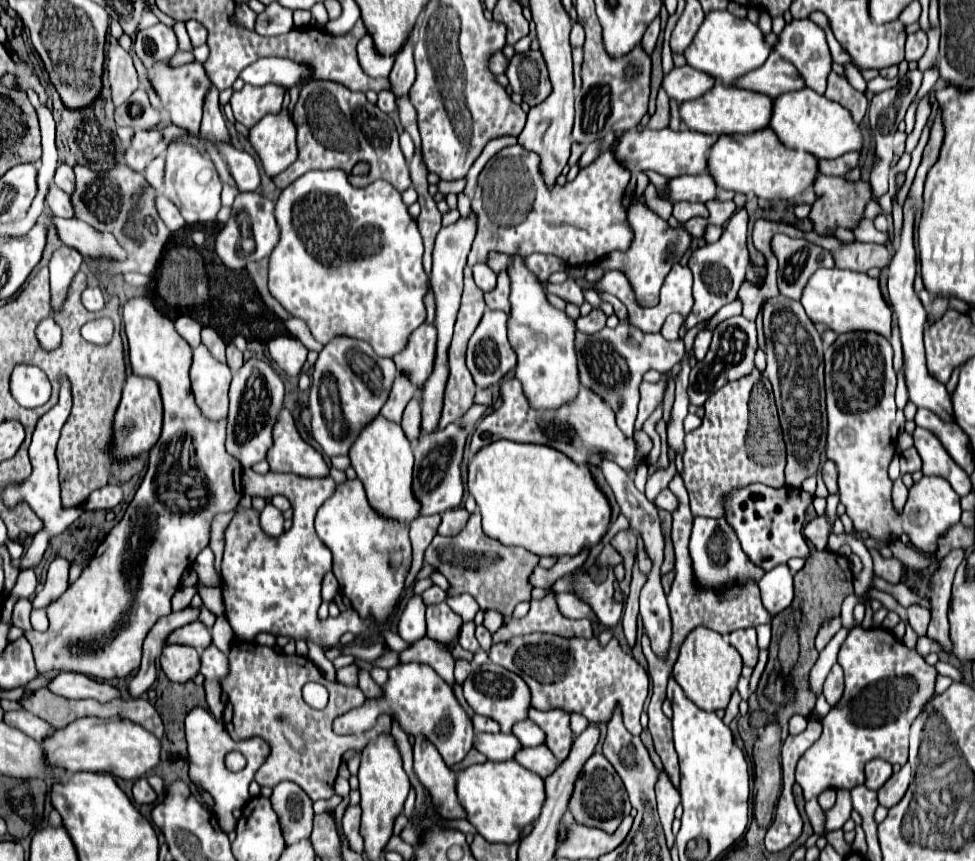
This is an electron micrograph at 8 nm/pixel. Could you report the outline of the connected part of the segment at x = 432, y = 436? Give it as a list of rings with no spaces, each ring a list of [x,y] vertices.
[[[450,423],[446,429],[436,429],[422,433],[418,439],[418,447],[414,449],[416,465],[414,465],[414,495],[422,505],[422,515],[444,513],[462,503],[464,497],[464,481],[462,481],[462,453],[468,431],[458,423]]]

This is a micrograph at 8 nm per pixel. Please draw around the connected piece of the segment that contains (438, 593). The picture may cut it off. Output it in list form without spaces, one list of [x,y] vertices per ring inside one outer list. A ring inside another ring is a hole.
[[[432,585],[430,589],[426,589],[422,593],[422,599],[424,599],[424,605],[432,605],[432,603],[442,603],[446,599],[446,593],[438,587],[438,585]]]

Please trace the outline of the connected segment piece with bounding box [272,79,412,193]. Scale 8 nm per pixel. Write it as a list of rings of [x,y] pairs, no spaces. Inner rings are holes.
[[[312,79],[300,89],[292,117],[298,129],[298,159],[272,179],[278,189],[286,189],[310,169],[342,169],[354,187],[366,187],[376,179],[384,179],[402,193],[412,185],[408,163],[398,147],[398,131],[392,117],[372,105],[364,93],[354,93],[340,83]],[[358,161],[370,165],[366,177],[352,175],[352,167]]]

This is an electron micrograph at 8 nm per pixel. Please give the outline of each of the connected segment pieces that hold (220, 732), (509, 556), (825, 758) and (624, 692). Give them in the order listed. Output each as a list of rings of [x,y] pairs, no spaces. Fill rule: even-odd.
[[[194,707],[186,717],[186,739],[188,739],[188,757],[190,757],[190,779],[192,783],[200,783],[202,789],[206,789],[214,797],[214,815],[218,817],[220,827],[230,833],[236,827],[236,819],[232,815],[234,809],[242,809],[244,803],[250,799],[248,785],[254,779],[256,769],[264,763],[268,757],[268,745],[262,739],[248,739],[248,741],[232,741],[232,737],[226,733],[224,725],[212,717],[208,709]],[[230,751],[240,751],[246,757],[246,767],[242,771],[230,771],[224,765],[224,759]]]
[[[474,511],[468,525],[454,537],[442,537],[436,535],[426,549],[424,559],[434,565],[442,575],[448,577],[452,589],[448,595],[460,595],[470,593],[478,605],[486,609],[500,611],[506,619],[512,615],[514,607],[520,601],[530,601],[532,587],[528,585],[528,575],[536,567],[538,557],[520,549],[520,547],[508,547],[496,539],[490,539],[482,531],[480,513]]]
[[[854,627],[850,629],[846,641],[842,643],[838,651],[838,663],[844,669],[846,679],[846,691],[836,707],[830,709],[830,713],[822,719],[824,731],[820,739],[802,755],[796,767],[796,783],[802,785],[804,797],[812,799],[820,795],[824,789],[852,789],[860,783],[864,783],[864,763],[870,759],[886,759],[888,763],[904,765],[908,761],[908,729],[916,715],[924,711],[928,705],[928,699],[936,695],[936,677],[938,671],[930,667],[924,657],[916,653],[916,649],[908,649],[902,641],[896,639],[896,635],[884,627],[872,627],[862,629]]]
[[[532,633],[514,637],[508,643],[492,645],[490,661],[520,675],[532,691],[532,707],[548,711],[560,707],[562,711],[580,713],[592,723],[608,723],[616,707],[622,711],[624,727],[634,736],[640,736],[643,728],[640,716],[648,697],[648,671],[628,653],[624,653],[618,641],[610,641],[600,649],[598,639],[562,639],[544,633]]]

